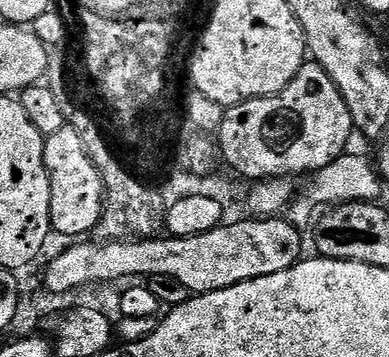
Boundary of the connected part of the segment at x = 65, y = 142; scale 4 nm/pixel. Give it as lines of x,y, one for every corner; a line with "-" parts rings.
71,126
44,141
44,161
50,178
50,222
53,233
84,238
88,231
99,229
104,216
104,183
100,171
92,162
82,139

